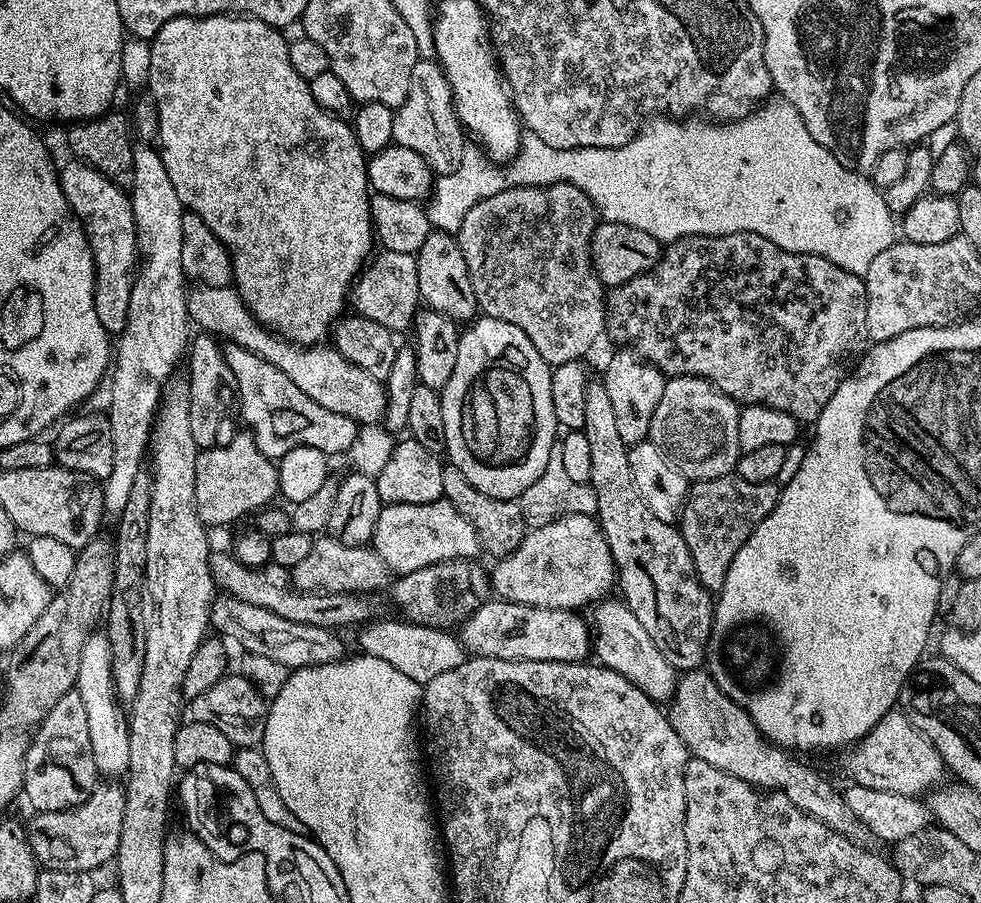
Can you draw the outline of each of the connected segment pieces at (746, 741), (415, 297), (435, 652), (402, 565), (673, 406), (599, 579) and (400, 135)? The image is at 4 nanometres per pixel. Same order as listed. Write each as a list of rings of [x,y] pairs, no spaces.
[[[685,671],[677,679],[676,694],[670,701],[670,707],[666,712],[668,721],[695,759],[710,762],[710,766],[718,766],[718,770],[734,774],[734,778],[742,778],[755,788],[780,792],[806,814],[818,818],[832,830],[838,830],[838,834],[854,841],[865,835],[864,823],[857,818],[854,810],[850,810],[850,806],[846,806],[838,788],[836,792],[835,786],[826,777],[799,764],[790,757],[793,755],[787,754],[773,741],[764,739],[752,717],[712,681],[707,671]]]
[[[380,250],[365,263],[356,277],[350,293],[350,304],[355,315],[370,318],[378,326],[386,326],[394,334],[400,334],[413,327],[416,313],[421,307],[418,290],[418,266],[416,257],[410,253],[394,253]]]
[[[403,618],[397,620],[373,619],[363,625],[356,636],[360,643],[359,651],[365,656],[382,658],[382,662],[390,662],[394,670],[402,670],[406,678],[414,678],[421,686],[432,681],[438,674],[446,674],[446,670],[454,670],[454,666],[462,666],[466,659],[466,649],[451,631],[442,628],[428,628],[425,624],[414,624]]]
[[[443,498],[429,504],[389,504],[381,507],[370,546],[378,558],[382,558],[389,573],[397,577],[431,564],[442,564],[445,560],[471,561],[472,556],[482,552],[474,526],[470,526],[470,522],[458,514],[456,507]]]
[[[674,376],[665,383],[648,435],[689,481],[729,475],[742,455],[738,446],[741,405],[701,376]]]
[[[570,514],[559,516],[545,524],[529,527],[522,542],[509,556],[499,557],[492,568],[492,588],[497,597],[515,604],[525,604],[535,608],[583,609],[587,600],[599,602],[609,595],[611,588],[618,584],[616,563],[610,554],[610,548],[600,528],[600,521],[595,516]]]
[[[417,59],[414,70],[410,70],[408,97],[395,109],[393,141],[410,150],[418,150],[418,154],[422,154],[425,162],[432,167],[433,173],[448,174],[461,167],[464,136],[466,132],[456,116],[456,108],[452,104],[452,87],[444,77],[444,69],[435,59]]]

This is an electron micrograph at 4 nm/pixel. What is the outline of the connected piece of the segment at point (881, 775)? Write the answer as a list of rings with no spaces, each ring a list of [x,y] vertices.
[[[890,710],[882,716],[864,734],[857,748],[860,748],[857,752],[847,753],[848,761],[844,764],[853,785],[920,798],[931,793],[945,779],[944,759],[935,746],[908,721],[903,711]]]

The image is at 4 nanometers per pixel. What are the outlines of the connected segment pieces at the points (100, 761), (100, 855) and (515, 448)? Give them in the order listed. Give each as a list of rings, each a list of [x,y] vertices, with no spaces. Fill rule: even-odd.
[[[93,631],[82,646],[82,658],[78,662],[78,678],[74,690],[82,698],[82,706],[86,706],[86,730],[90,730],[90,750],[94,754],[97,773],[104,778],[123,777],[130,762],[128,717],[112,681],[110,642],[103,631]]]
[[[100,782],[78,806],[57,812],[36,812],[33,820],[26,824],[26,835],[37,865],[91,873],[99,864],[107,860],[109,863],[120,845],[124,789],[125,785],[120,782]]]
[[[481,315],[461,331],[454,374],[450,374],[450,382],[446,382],[439,394],[442,426],[446,426],[446,456],[452,459],[449,460],[451,467],[466,474],[470,486],[494,498],[516,500],[542,478],[542,470],[546,470],[546,462],[550,462],[550,454],[558,444],[554,400],[550,398],[551,381],[552,368],[518,326]]]

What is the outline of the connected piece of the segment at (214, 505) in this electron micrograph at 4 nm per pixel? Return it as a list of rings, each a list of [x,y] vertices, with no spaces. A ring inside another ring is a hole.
[[[243,435],[234,437],[229,444],[205,448],[197,455],[194,498],[196,513],[206,526],[232,524],[243,516],[251,517],[271,505],[272,495],[277,495],[276,464],[258,450],[251,435]]]

